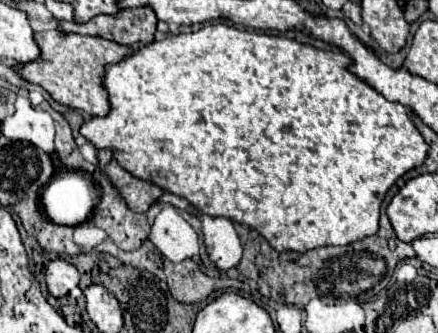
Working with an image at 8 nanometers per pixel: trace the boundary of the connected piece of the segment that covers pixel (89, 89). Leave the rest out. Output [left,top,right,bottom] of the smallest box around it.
[19,29,133,117]

